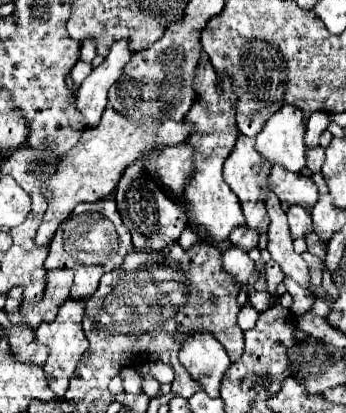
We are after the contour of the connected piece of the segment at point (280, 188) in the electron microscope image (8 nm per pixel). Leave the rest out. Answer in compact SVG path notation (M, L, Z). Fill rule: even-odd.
M274 167L270 175L270 189L278 195L284 209L290 205L302 205L310 213L316 201L318 201L318 187L310 177L304 177L300 173L292 173L282 167Z

